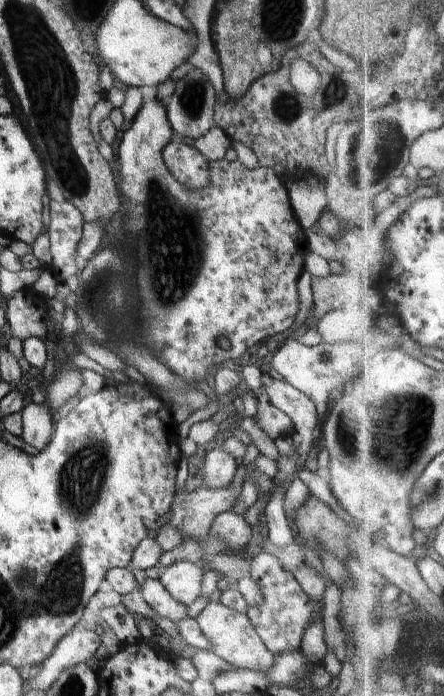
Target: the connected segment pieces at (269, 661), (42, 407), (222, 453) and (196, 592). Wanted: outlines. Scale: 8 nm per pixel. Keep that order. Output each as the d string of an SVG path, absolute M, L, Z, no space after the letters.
M210 601L204 610L200 612L197 622L202 634L206 638L210 638L210 642L212 642L210 652L220 656L228 664L232 664L238 669L254 670L254 672L256 670L266 672L266 670L270 670L274 666L274 655L264 646L264 642L256 634L256 630L254 630L247 614L232 610L232 608L224 606L222 602Z
M28 401L21 412L22 440L42 452L54 434L52 410L47 401L42 404Z
M222 446L207 452L202 468L206 488L222 490L230 486L236 471L236 459L232 458Z
M182 561L159 570L159 581L178 602L187 607L200 596L202 575L206 571L201 564Z

